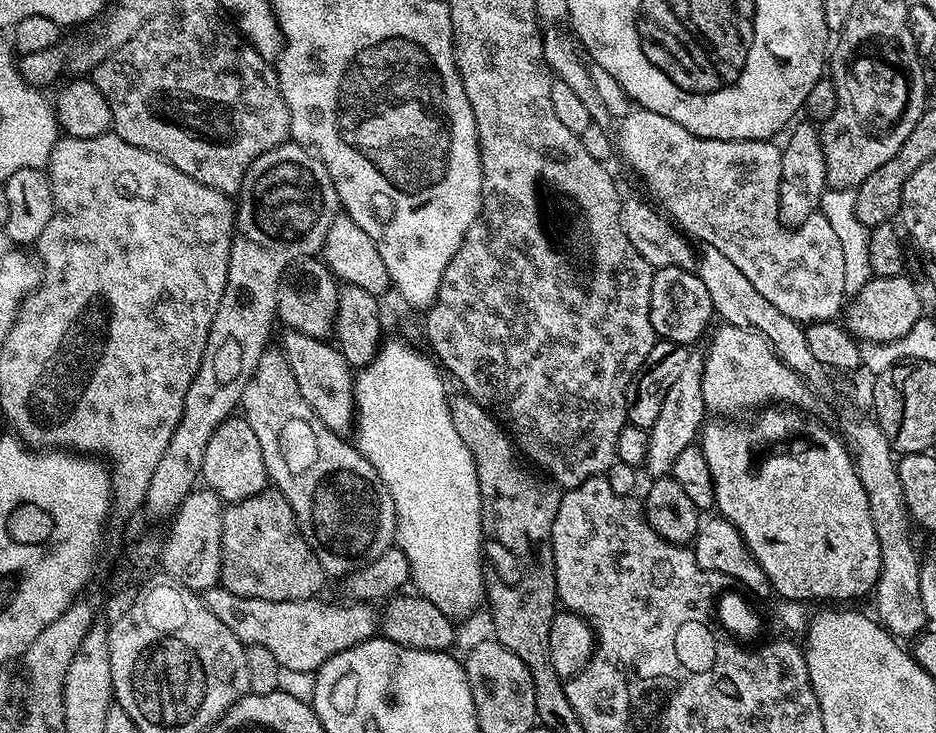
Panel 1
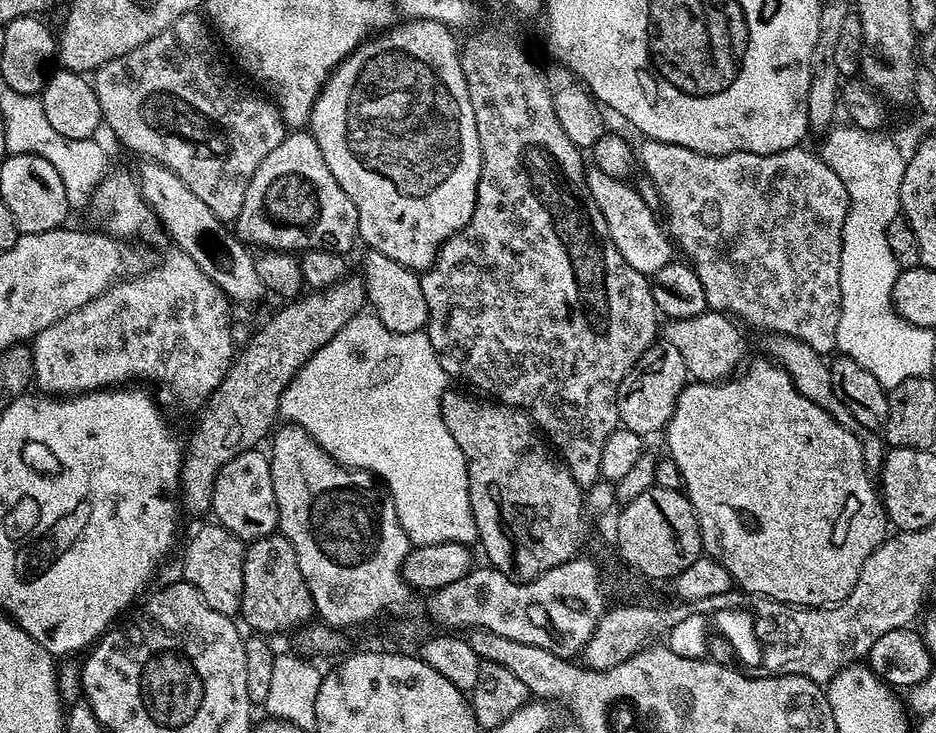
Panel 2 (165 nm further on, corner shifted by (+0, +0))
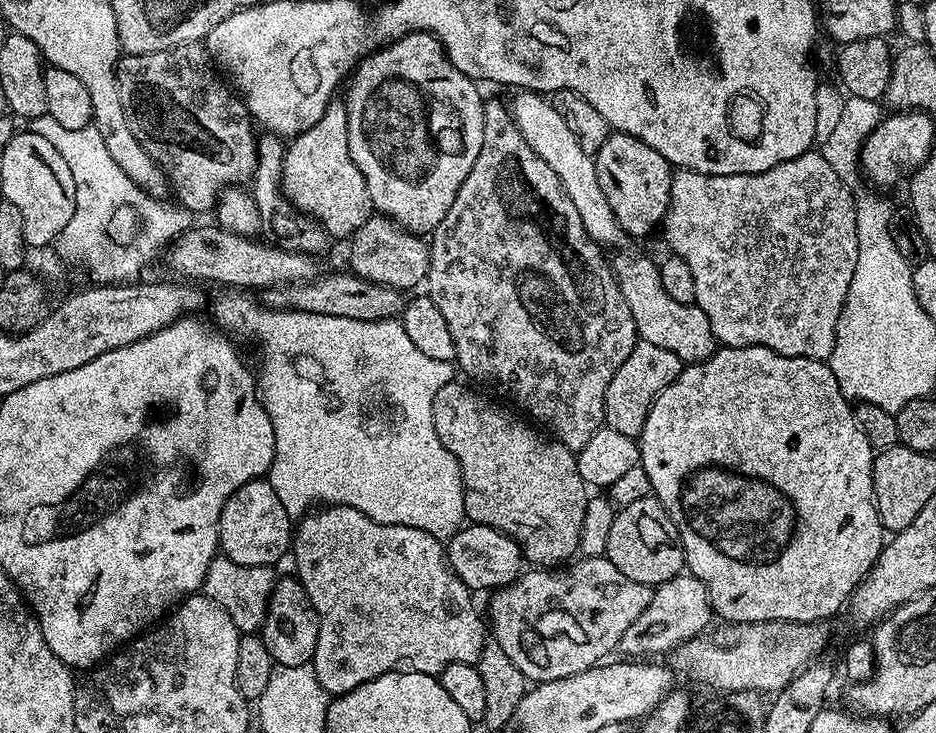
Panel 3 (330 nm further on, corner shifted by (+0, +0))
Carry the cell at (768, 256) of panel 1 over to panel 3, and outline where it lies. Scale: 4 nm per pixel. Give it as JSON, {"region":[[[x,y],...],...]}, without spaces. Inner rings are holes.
{"region":[[[809,150],[798,158],[790,158],[790,162],[782,162],[770,170],[762,170],[762,174],[698,174],[694,170],[681,168],[673,171],[670,186],[670,202],[668,212],[664,215],[662,233],[669,244],[671,255],[682,258],[686,266],[694,274],[694,290],[696,291],[697,308],[703,310],[706,318],[710,318],[710,330],[721,345],[729,348],[742,346],[766,346],[778,354],[827,361],[834,350],[834,338],[838,318],[842,314],[842,306],[846,302],[846,294],[850,290],[850,278],[854,278],[854,266],[858,262],[858,226],[856,225],[856,197],[853,189],[838,174],[834,174],[834,166],[826,162],[819,151]]]}

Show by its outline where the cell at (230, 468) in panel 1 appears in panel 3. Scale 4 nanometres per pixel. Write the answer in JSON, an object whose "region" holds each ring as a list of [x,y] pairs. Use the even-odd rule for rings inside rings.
{"region":[[[267,478],[238,486],[226,506],[222,506],[219,551],[228,556],[230,562],[238,562],[240,566],[276,566],[283,556],[289,555],[293,535],[293,517],[286,514]]]}

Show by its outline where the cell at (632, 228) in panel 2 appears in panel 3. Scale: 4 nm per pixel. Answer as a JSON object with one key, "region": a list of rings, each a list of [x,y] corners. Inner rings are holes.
{"region":[[[523,90],[517,91],[513,96],[516,96],[512,104],[510,103],[513,124],[530,146],[530,150],[534,150],[534,154],[538,154],[538,158],[542,158],[542,162],[546,162],[546,166],[554,170],[558,182],[562,182],[562,188],[569,195],[570,202],[574,202],[578,215],[582,217],[582,226],[586,226],[586,234],[590,234],[590,238],[601,246],[616,248],[612,250],[623,249],[620,247],[626,242],[629,243],[630,237],[620,225],[614,210],[610,210],[610,202],[606,202],[606,194],[602,194],[593,153],[582,150],[582,146],[578,146],[578,138],[574,138],[570,126],[566,126],[566,118],[562,118],[562,114],[554,110],[551,99],[545,98],[539,92]]]}

